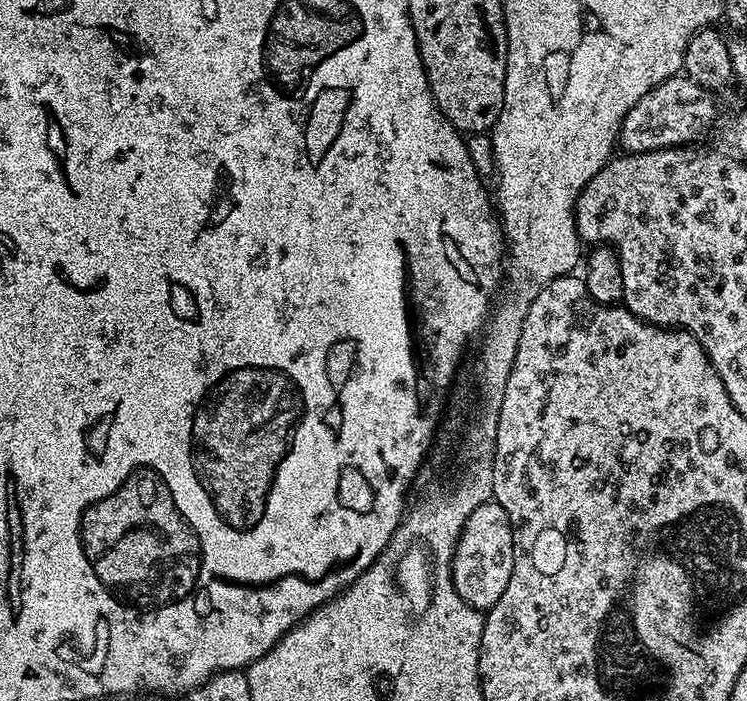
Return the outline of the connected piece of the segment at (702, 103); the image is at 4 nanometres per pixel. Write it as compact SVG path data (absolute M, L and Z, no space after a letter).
M687 74L671 76L630 106L620 127L619 147L625 153L635 154L687 145L715 122L716 100L712 96L715 95L709 89L698 86Z

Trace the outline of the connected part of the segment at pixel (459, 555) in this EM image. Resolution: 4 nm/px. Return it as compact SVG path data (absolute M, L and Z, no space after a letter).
M493 499L480 503L478 508L467 516L452 559L452 581L458 596L472 608L487 612L506 592L513 566L513 532L509 515L502 509L501 504Z

